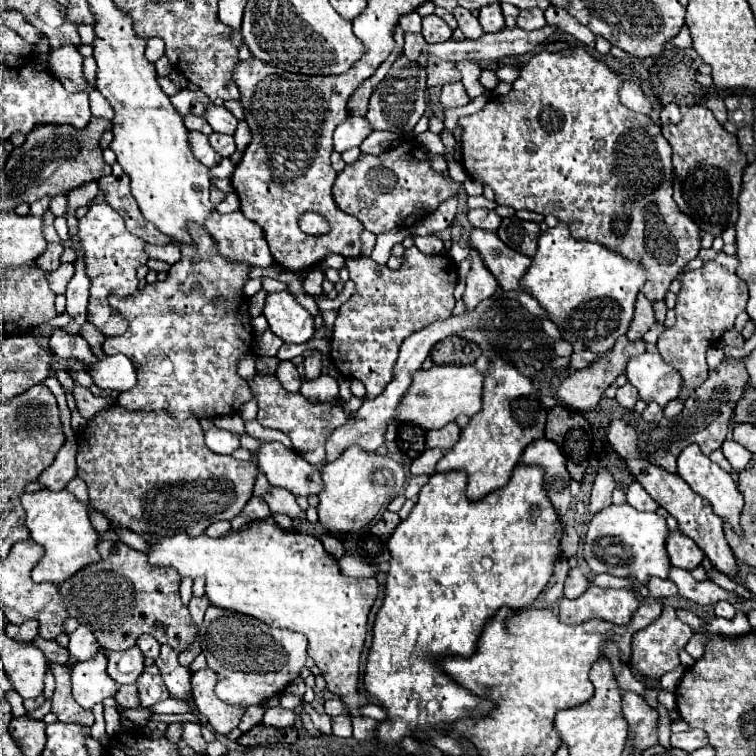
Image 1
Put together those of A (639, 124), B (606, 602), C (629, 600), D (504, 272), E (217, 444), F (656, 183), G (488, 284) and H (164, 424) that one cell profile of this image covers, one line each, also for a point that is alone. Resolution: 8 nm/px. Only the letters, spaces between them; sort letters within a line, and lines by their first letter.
A F
B C
D
E
G
H

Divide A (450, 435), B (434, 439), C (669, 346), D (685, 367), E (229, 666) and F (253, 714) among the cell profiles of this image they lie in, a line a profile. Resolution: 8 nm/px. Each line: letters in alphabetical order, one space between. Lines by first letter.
A B
C D
E
F

